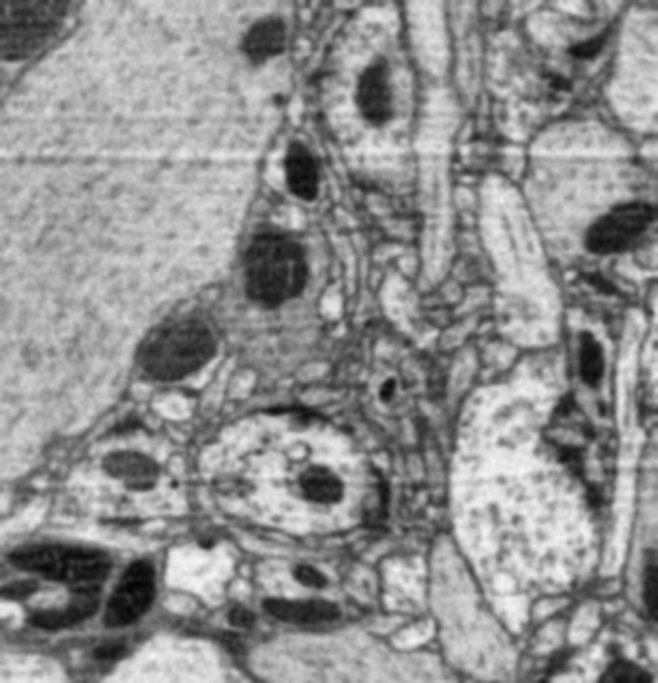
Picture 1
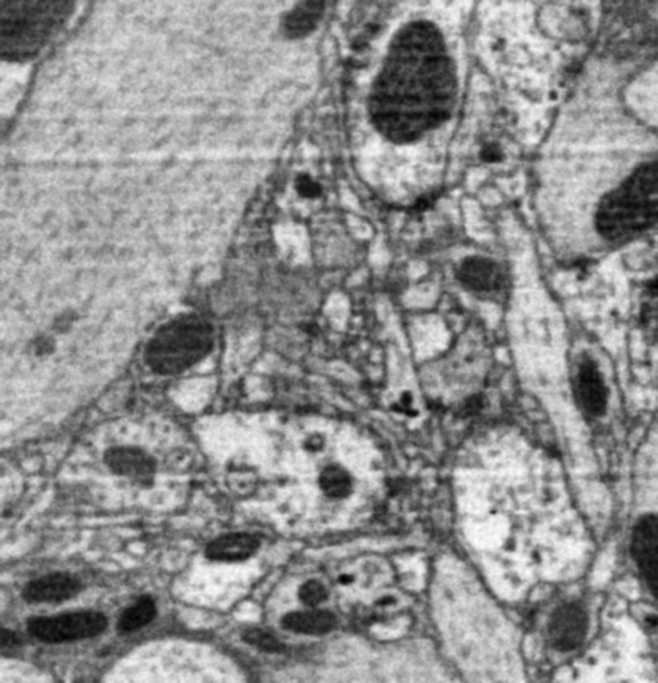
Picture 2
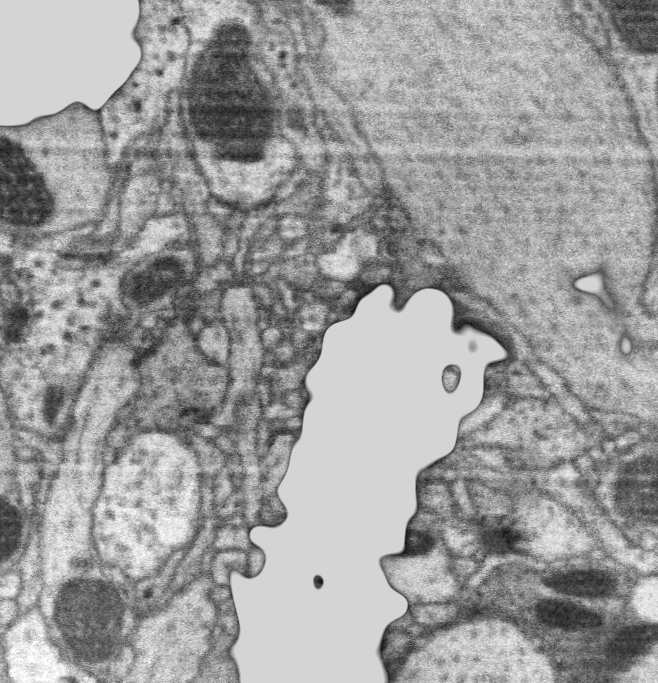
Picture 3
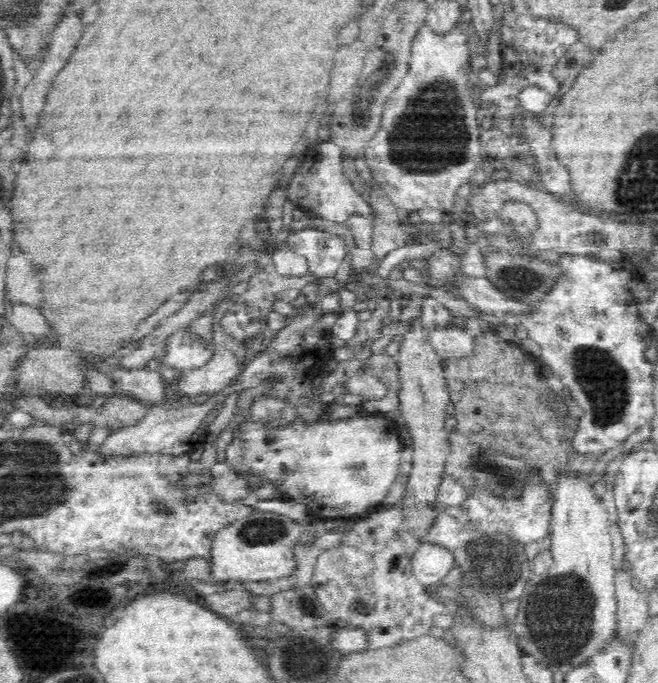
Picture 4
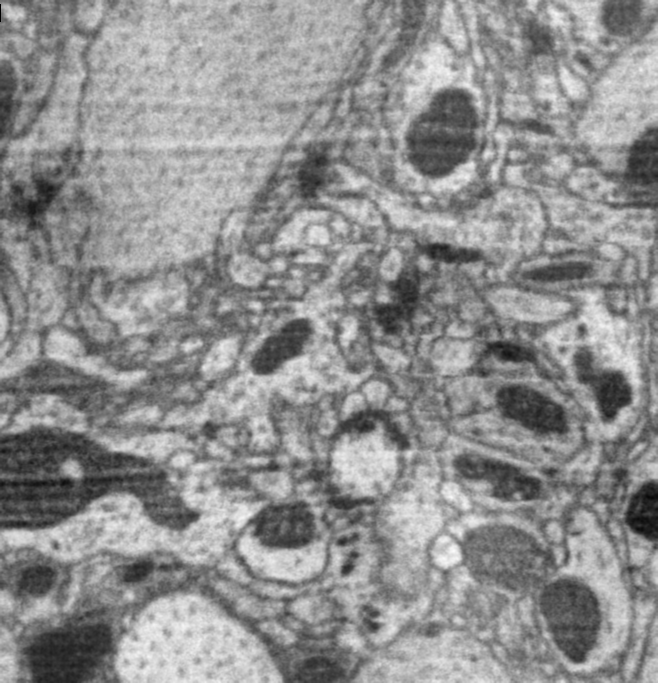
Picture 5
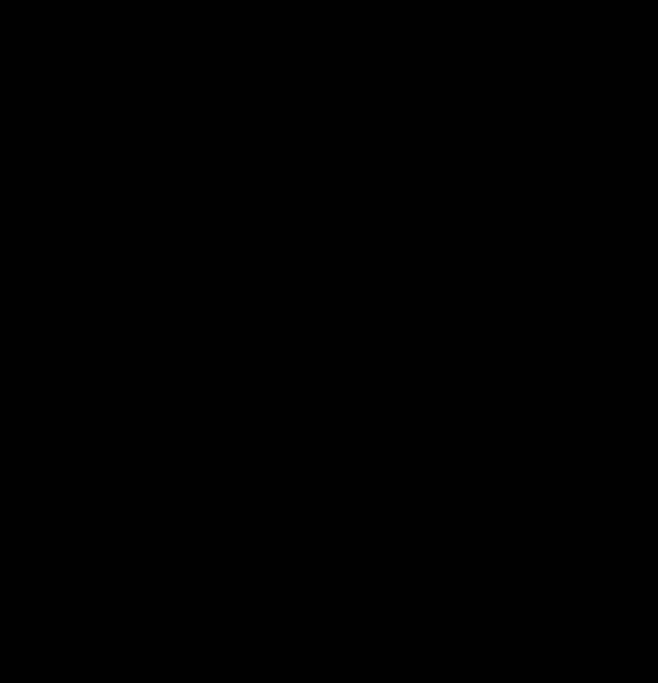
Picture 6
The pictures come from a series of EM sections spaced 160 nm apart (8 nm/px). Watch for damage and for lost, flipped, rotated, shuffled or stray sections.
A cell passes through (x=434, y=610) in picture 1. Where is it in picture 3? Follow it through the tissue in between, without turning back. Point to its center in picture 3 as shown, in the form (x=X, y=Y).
(x=167, y=645)

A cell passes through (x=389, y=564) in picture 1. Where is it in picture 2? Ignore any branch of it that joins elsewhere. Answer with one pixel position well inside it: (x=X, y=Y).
(x=415, y=566)

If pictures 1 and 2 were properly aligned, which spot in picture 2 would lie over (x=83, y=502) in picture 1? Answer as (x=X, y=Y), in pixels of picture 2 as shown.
(x=79, y=503)

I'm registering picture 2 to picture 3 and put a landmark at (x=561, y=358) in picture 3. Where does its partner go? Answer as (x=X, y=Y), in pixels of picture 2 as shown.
(x=96, y=358)

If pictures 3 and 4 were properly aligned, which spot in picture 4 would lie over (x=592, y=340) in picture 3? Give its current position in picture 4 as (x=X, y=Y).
(x=65, y=341)

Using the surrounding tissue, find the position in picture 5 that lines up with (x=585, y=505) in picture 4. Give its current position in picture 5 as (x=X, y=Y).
(x=592, y=507)

